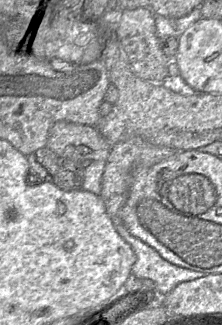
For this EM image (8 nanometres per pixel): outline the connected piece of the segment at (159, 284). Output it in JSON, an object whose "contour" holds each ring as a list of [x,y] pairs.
{"contour":[[[120,211],[118,215],[111,215],[113,224],[119,233],[119,236],[123,241],[130,247],[131,251],[134,254],[134,263],[130,270],[130,275],[138,279],[150,280],[154,284],[154,297],[151,298],[151,301],[147,304],[143,304],[143,307],[163,307],[164,308],[164,296],[172,290],[175,286],[195,280],[200,277],[204,277],[205,274],[201,272],[195,272],[191,270],[176,268],[170,265],[163,263],[163,260],[143,241],[133,236],[123,224],[120,218]]]}

